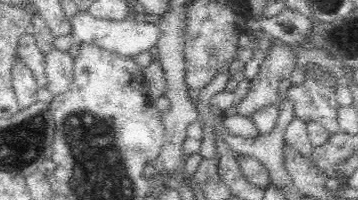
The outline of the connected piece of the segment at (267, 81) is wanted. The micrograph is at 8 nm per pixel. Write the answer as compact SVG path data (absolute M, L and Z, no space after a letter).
M266 35L270 39L270 50L266 58L260 64L260 71L249 82L250 91L244 101L239 102L233 109L233 113L248 117L258 108L277 103L280 90L289 80L297 63L297 50L288 43L282 43L272 35Z

